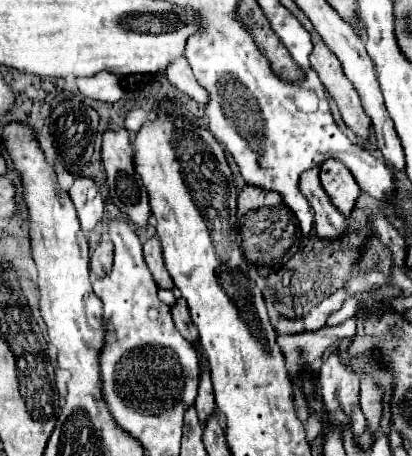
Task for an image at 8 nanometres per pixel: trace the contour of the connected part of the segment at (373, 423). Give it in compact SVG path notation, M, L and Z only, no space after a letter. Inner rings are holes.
M362 379L362 383L360 383L360 405L362 405L362 411L368 419L372 433L376 433L378 421L380 421L380 415L382 415L380 399L382 399L382 391L372 381Z

